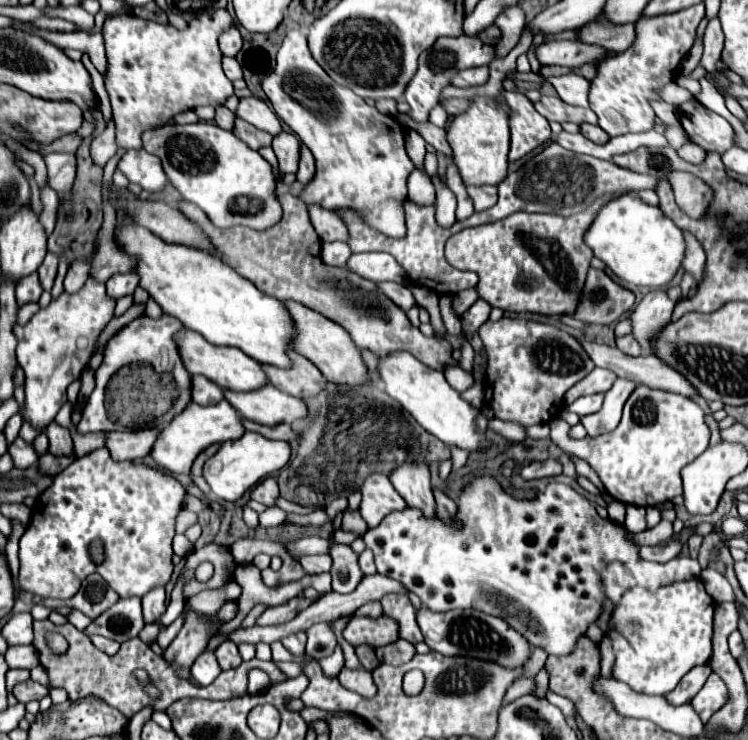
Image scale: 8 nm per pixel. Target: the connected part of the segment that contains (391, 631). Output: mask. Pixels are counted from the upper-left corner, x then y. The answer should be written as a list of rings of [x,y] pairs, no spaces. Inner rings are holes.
[[[352,616],[344,630],[344,638],[354,646],[360,646],[360,644],[386,646],[398,640],[398,626],[388,616],[380,616],[378,620]]]

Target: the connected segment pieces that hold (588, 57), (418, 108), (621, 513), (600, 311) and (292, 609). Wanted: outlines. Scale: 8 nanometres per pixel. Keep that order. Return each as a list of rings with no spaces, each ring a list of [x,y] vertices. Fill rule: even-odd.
[[[550,40],[550,42],[542,42],[534,50],[534,54],[542,66],[544,64],[558,64],[558,66],[576,68],[586,62],[602,60],[604,58],[602,54],[606,54],[606,52],[600,46],[582,44],[578,40]]]
[[[464,34],[456,36],[456,38],[438,38],[438,42],[434,42],[434,46],[420,56],[418,72],[414,74],[414,78],[408,82],[408,86],[404,90],[404,98],[410,104],[410,110],[406,112],[406,116],[412,122],[424,122],[428,118],[428,112],[436,106],[442,88],[448,86],[454,72],[490,64],[492,58],[494,58],[494,46],[484,44],[480,38],[470,38]]]
[[[614,500],[607,506],[607,512],[609,519],[621,525],[624,524],[626,516],[626,505],[619,501]]]
[[[590,268],[580,294],[580,304],[570,316],[586,324],[610,324],[634,306],[634,294],[616,282],[604,270]]]
[[[292,598],[288,600],[286,604],[280,604],[280,606],[274,606],[274,608],[266,608],[256,624],[258,626],[276,626],[276,624],[286,624],[290,620],[294,620],[298,616],[300,610],[304,610],[308,604],[312,604],[312,600],[308,598]]]

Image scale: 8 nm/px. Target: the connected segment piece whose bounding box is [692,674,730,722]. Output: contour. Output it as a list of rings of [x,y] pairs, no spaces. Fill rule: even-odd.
[[[710,674],[704,688],[692,700],[692,706],[700,714],[702,722],[708,722],[728,702],[728,698],[730,694],[724,680],[718,674]]]

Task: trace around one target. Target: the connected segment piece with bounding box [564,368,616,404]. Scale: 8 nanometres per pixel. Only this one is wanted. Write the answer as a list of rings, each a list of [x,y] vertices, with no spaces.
[[[598,368],[592,370],[592,374],[588,374],[586,378],[582,378],[580,382],[576,382],[564,396],[566,404],[574,402],[576,398],[580,396],[586,396],[586,394],[596,394],[596,392],[608,392],[610,386],[614,384],[616,378],[600,378],[598,376]]]

